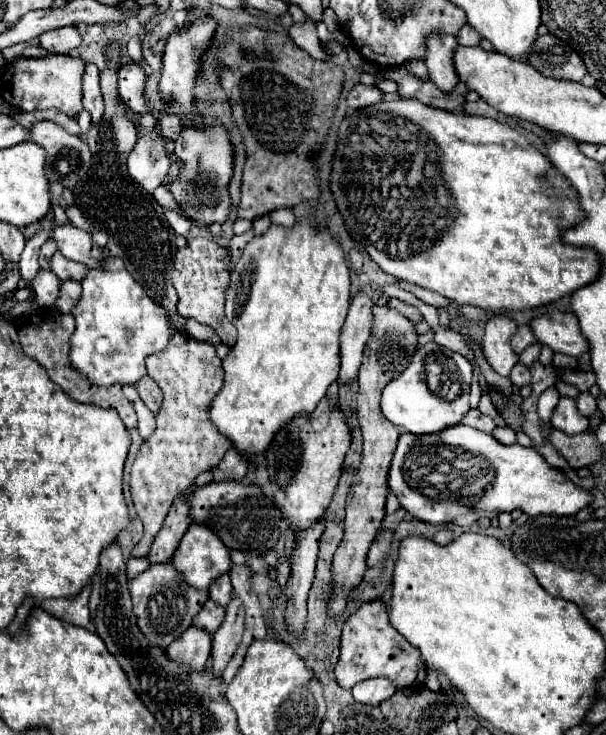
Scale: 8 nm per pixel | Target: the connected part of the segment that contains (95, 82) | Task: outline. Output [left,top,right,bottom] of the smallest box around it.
[83,65,103,125]

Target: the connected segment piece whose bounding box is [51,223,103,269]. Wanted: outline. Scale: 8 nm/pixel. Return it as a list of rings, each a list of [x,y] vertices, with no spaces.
[[[69,223],[65,225],[57,225],[53,227],[51,239],[57,243],[57,249],[73,261],[79,261],[83,265],[91,267],[101,267],[103,259],[101,259],[101,249],[93,245],[91,235],[87,231],[81,231]]]

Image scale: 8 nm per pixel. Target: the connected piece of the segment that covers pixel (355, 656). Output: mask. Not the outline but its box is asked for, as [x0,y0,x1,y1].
[335,599,421,695]

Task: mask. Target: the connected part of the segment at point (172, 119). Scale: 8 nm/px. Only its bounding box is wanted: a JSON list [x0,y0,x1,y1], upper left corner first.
[159,115,181,141]

